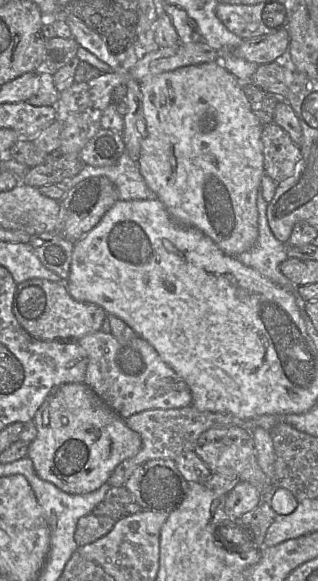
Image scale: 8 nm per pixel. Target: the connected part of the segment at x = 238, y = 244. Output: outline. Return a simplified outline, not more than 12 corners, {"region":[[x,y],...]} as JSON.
{"region":[[220,61],[139,83],[139,169],[176,223],[258,238],[264,126]]}

